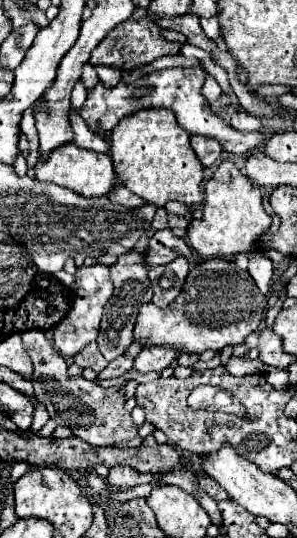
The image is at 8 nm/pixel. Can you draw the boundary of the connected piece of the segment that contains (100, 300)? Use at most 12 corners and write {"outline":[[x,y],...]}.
{"outline":[[110,267],[74,275],[76,297],[54,327],[54,345],[74,357],[98,337],[114,293]]}

